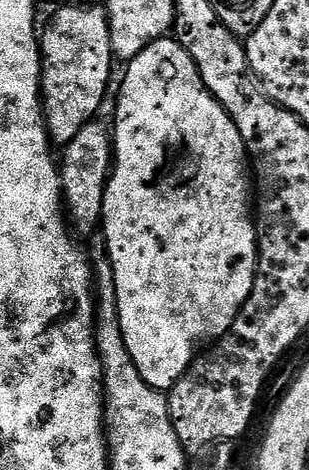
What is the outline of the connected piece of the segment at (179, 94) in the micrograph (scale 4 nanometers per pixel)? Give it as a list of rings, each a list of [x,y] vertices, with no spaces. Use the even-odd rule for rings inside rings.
[[[170,36],[159,38],[141,55],[126,62],[127,74],[119,89],[119,106],[115,109],[113,124],[113,168],[107,178],[101,234],[107,240],[106,256],[111,262],[115,276],[115,302],[119,308],[119,326],[125,339],[125,347],[145,383],[154,389],[169,391],[185,375],[197,354],[202,341],[214,343],[231,331],[241,307],[253,291],[255,274],[259,264],[259,238],[255,236],[253,216],[253,185],[249,180],[249,158],[247,148],[233,123],[233,119],[221,107],[221,103],[205,87],[189,51]]]

